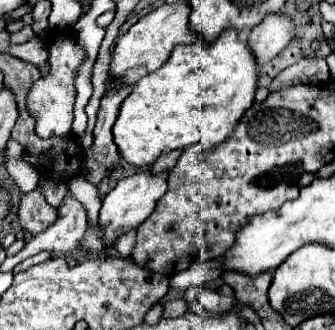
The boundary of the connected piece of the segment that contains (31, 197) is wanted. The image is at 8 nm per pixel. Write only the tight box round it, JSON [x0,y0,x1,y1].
[19,189,57,235]

